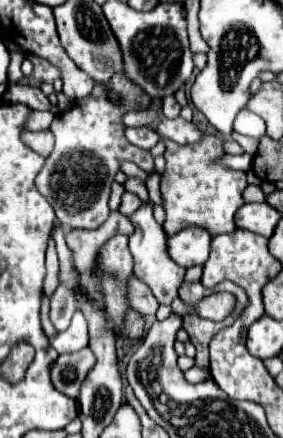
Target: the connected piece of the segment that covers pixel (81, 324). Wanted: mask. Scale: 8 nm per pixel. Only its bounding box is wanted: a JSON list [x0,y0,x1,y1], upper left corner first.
[49,312,89,354]

